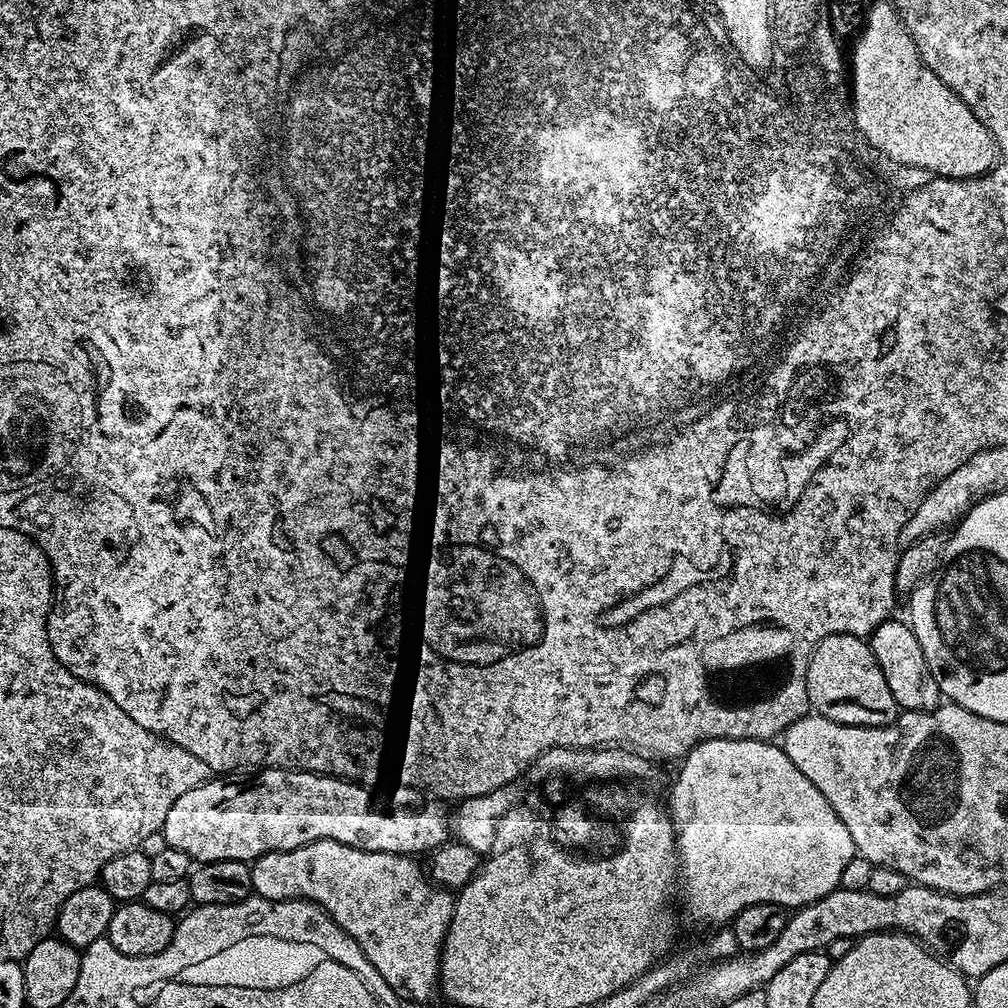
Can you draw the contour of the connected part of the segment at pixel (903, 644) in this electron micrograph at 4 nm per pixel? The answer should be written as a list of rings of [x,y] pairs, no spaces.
[[[897,618],[883,620],[872,631],[870,643],[882,674],[886,674],[886,686],[890,686],[890,694],[899,702],[901,709],[910,712],[932,712],[940,707],[942,697],[938,682],[934,682],[934,674],[930,674],[930,666],[926,662],[926,654],[922,654],[922,646],[918,646],[918,638],[911,627]]]

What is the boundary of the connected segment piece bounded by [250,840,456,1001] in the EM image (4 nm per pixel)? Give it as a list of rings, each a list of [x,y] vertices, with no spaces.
[[[315,840],[313,844],[307,844],[298,850],[271,852],[265,856],[259,856],[257,860],[251,861],[252,890],[255,895],[267,900],[315,900],[320,907],[326,909],[332,915],[334,922],[338,922],[338,926],[342,926],[342,930],[346,930],[346,934],[350,934],[350,938],[354,938],[354,942],[358,942],[358,946],[362,946],[362,954],[366,954],[366,958],[370,958],[370,962],[374,962],[374,970],[378,970],[378,974],[382,974],[382,978],[386,978],[386,986],[390,986],[390,990],[394,990],[397,998],[401,1001],[428,1000],[432,995],[437,995],[438,992],[440,951],[444,947],[444,939],[452,921],[452,912],[456,908],[456,902],[453,893],[449,889],[433,882],[430,879],[429,873],[425,869],[423,872],[416,863],[417,861],[411,856],[399,856],[389,852],[367,852],[366,850],[351,848],[342,842]]]

